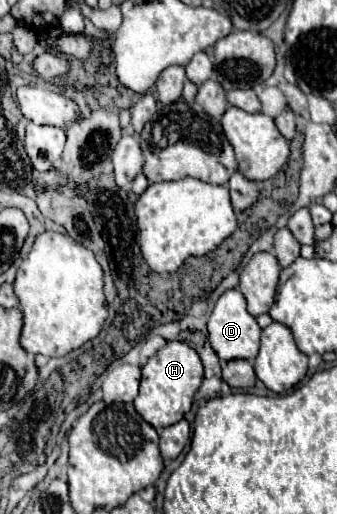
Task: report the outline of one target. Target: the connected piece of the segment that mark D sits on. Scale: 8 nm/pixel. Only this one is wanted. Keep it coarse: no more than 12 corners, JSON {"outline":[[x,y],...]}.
{"outline":[[227,290],[209,316],[209,342],[221,360],[259,352],[257,320],[245,296]]}

